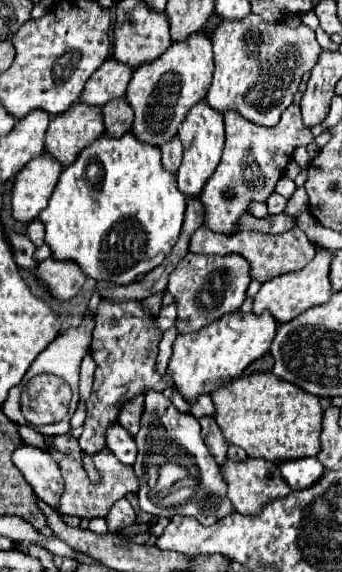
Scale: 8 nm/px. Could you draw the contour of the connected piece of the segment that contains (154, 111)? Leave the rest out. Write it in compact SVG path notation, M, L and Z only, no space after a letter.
M194 33L186 41L172 43L162 57L136 69L126 89L126 101L134 111L134 137L154 147L170 141L178 133L188 111L206 97L212 73L212 43L204 33Z

